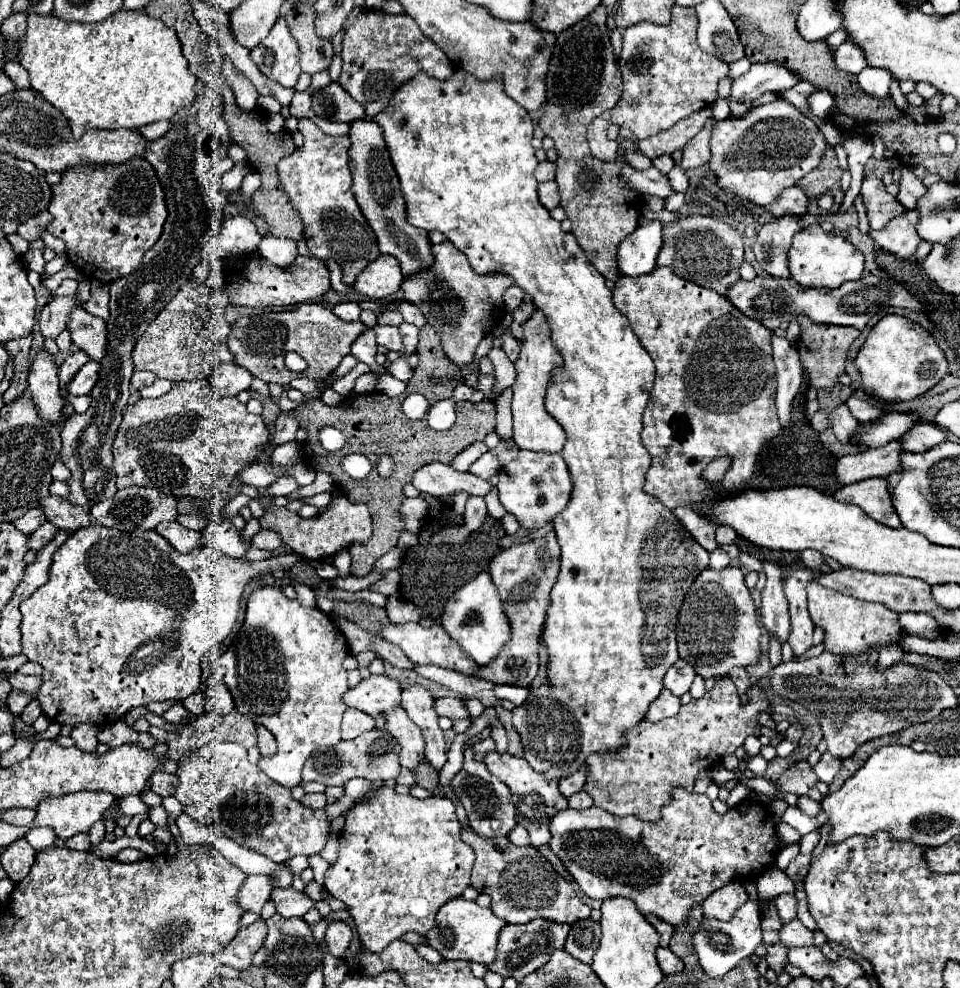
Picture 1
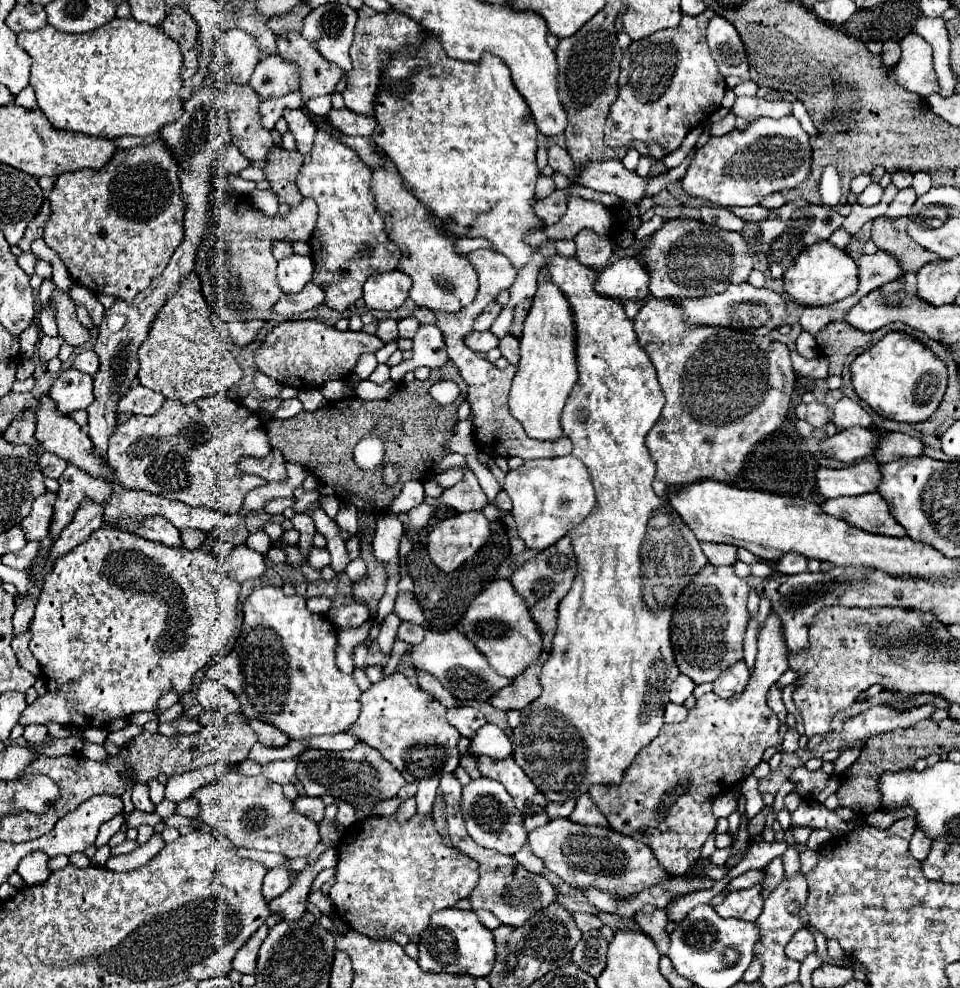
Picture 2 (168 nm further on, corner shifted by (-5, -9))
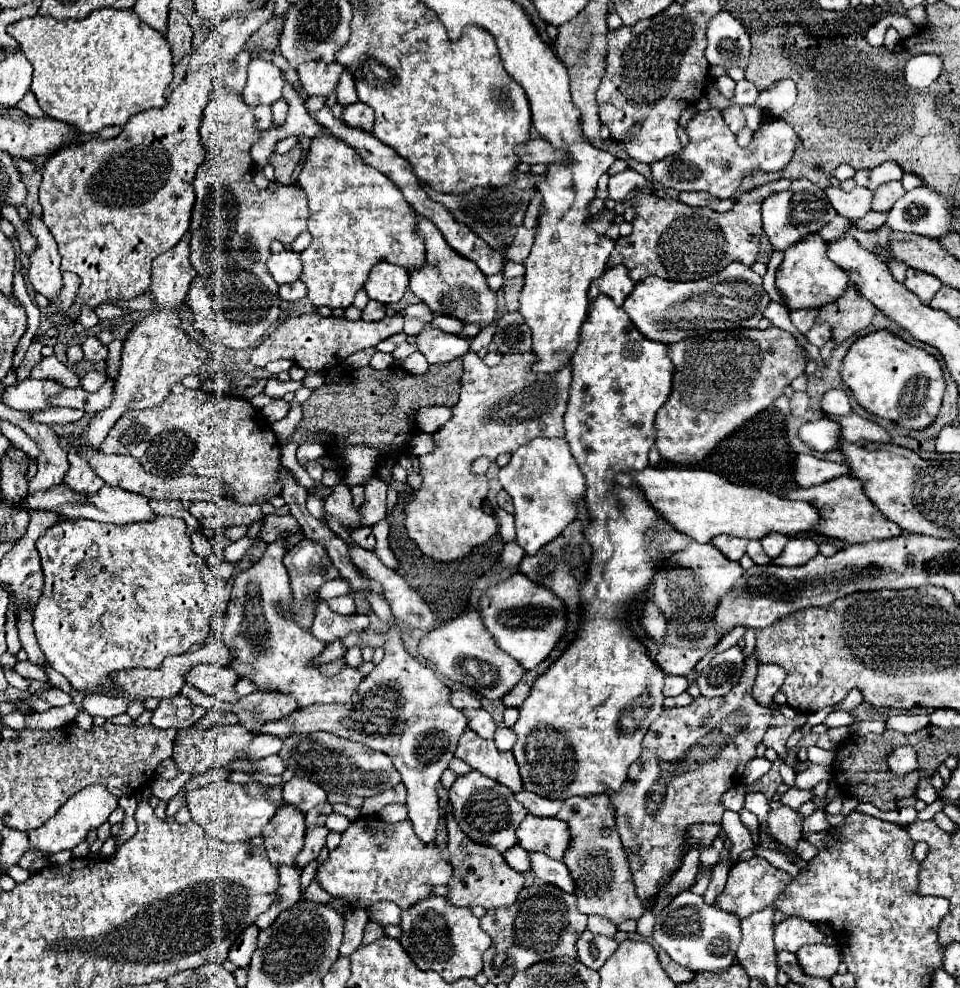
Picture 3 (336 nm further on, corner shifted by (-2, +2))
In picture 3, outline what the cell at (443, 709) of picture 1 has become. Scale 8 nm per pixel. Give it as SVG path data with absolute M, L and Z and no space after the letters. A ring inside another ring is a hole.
M469 709L469 711L465 711L465 715L469 717L469 729L473 729L477 735L481 735L485 739L493 739L497 725L485 709Z

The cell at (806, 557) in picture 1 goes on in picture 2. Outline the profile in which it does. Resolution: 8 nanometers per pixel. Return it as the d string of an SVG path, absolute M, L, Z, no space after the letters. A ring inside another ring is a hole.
M784 554L778 564L780 564L778 570L782 574L798 574L798 572L808 570L808 560L804 556L800 556L800 554Z

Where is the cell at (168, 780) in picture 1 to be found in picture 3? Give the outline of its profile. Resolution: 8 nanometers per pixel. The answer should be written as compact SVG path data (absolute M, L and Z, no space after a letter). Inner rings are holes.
M255 735L253 743L251 743L251 751L249 751L249 759L253 757L269 757L275 755L279 751L279 747L283 747L283 739L277 739L271 735Z

